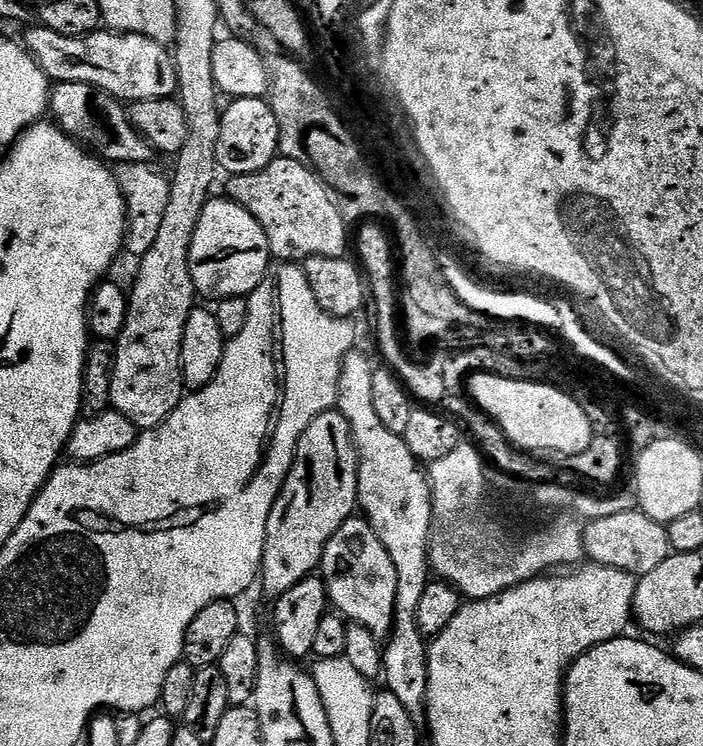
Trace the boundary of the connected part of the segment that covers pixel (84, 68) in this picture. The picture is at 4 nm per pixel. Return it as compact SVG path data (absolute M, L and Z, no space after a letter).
M43 26L35 27L22 36L22 43L48 75L49 81L62 84L86 82L117 96L121 102L166 100L177 95L180 78L176 57L169 45L133 32L97 30L88 36L70 38L54 34L54 30Z

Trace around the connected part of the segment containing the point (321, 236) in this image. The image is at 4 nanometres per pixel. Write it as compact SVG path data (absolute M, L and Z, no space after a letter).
M281 155L279 158L270 162L270 166L266 166L262 170L258 170L254 174L238 174L237 176L228 176L226 182L228 182L228 192L226 192L227 199L232 200L238 206L242 206L251 216L260 223L262 230L266 234L268 239L268 249L272 251L273 257L279 258L284 262L303 262L308 259L309 256L344 256L347 253L349 244L350 248L350 236L348 240L348 231L350 231L349 225L343 220L343 214L340 212L340 204L337 201L332 201L330 188L328 184L316 172L313 171L309 165L300 164L297 161L292 161L290 158Z

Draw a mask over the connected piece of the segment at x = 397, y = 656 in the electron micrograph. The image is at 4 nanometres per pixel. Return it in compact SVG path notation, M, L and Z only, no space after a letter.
M353 350L344 355L340 381L338 382L338 398L336 408L350 422L352 441L356 443L356 455L360 462L358 470L359 507L364 508L363 515L372 525L374 534L382 541L382 546L390 550L390 558L394 561L394 570L398 573L398 598L394 598L394 622L392 632L386 638L384 649L384 671L382 673L383 687L393 692L406 706L410 718L420 726L426 720L426 705L428 702L428 650L429 641L418 630L418 605L426 586L430 583L430 541L434 531L432 514L432 485L428 483L427 471L421 461L406 446L403 436L394 434L394 430L386 430L382 426L382 418L374 410L374 374L376 368L372 360L364 352Z

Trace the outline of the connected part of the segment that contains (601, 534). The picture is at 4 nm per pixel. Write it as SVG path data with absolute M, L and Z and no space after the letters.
M639 510L587 521L582 531L584 555L591 563L622 570L637 578L650 574L650 570L662 566L662 562L673 555L667 527Z

